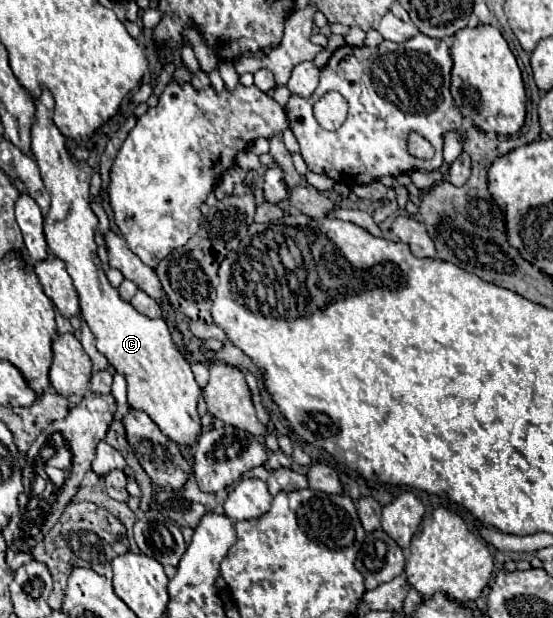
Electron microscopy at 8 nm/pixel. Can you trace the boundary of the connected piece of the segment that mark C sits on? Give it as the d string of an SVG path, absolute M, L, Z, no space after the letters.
M43 90L41 98L35 102L37 120L31 128L31 150L33 150L33 156L39 164L45 188L51 194L51 210L45 216L45 236L47 236L49 250L53 250L53 254L67 264L67 272L71 274L73 284L75 284L79 298L81 298L81 314L83 314L85 322L89 324L89 328L97 340L97 350L109 360L109 364L117 372L125 374L129 406L135 410L147 412L151 416L151 420L159 426L159 430L169 440L177 442L179 446L189 448L197 442L197 436L201 432L201 416L197 412L197 398L201 396L201 388L197 386L187 360L177 350L177 346L169 334L167 322L163 318L157 318L157 320L145 318L129 302L121 300L119 292L107 282L105 272L101 270L101 262L97 258L97 244L95 244L95 232L97 232L99 222L97 222L97 216L89 208L89 182L91 182L93 170L89 168L89 164L77 162L69 154L69 150L65 146L65 136L59 132L59 128L51 120L53 118L53 104L55 102L53 102L51 94L47 90Z

